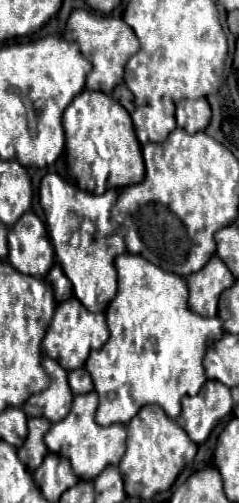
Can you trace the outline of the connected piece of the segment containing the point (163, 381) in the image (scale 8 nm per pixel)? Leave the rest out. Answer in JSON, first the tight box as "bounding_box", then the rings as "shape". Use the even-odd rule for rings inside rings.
{"bounding_box":[85,252,223,426],"shape":[[[125,252],[115,258],[115,270],[119,276],[119,288],[117,296],[111,300],[105,312],[111,338],[101,350],[91,352],[85,362],[85,368],[93,376],[93,384],[99,394],[95,420],[101,426],[109,426],[115,422],[127,424],[145,404],[159,404],[169,418],[177,418],[181,414],[181,398],[195,396],[207,380],[203,370],[203,356],[207,346],[223,336],[223,324],[217,316],[203,318],[191,312],[187,308],[185,278],[161,270],[143,256]]]}

